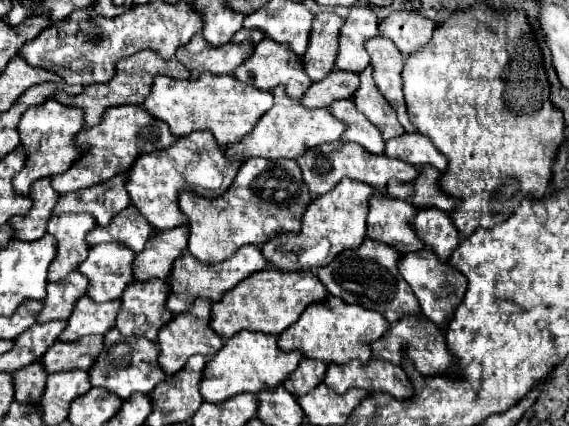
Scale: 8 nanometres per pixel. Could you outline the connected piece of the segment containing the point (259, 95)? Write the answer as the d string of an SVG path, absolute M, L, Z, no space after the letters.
M204 73L200 79L172 79L158 75L154 79L150 97L144 101L144 109L156 119L166 121L172 135L182 137L192 131L212 131L222 149L244 137L272 105L274 97L270 91L242 85L242 81L238 81L234 75L214 73Z

